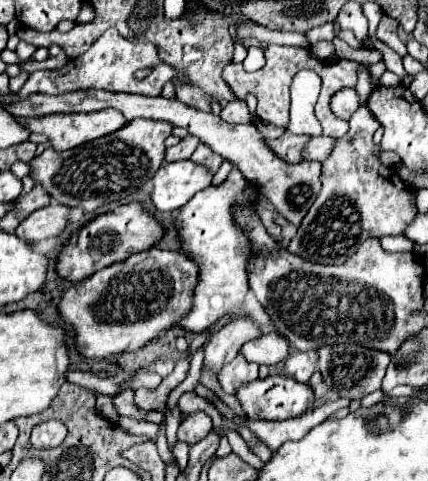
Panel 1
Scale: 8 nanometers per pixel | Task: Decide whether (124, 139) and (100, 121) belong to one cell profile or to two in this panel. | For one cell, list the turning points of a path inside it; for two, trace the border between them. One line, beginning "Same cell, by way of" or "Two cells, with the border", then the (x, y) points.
Two cells, with the border (50, 145), (55, 150), (67, 151), (68, 149), (98, 140), (100, 137), (110, 136), (112, 133), (126, 128), (129, 122)

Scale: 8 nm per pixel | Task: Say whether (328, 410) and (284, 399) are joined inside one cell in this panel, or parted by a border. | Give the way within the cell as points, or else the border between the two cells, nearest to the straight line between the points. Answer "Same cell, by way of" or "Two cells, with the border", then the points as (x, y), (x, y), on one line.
Two cells, with the border (246, 419), (264, 421), (291, 419), (294, 417), (299, 417), (304, 413), (307, 413), (309, 410), (311, 410), (311, 408), (315, 407), (317, 404)

